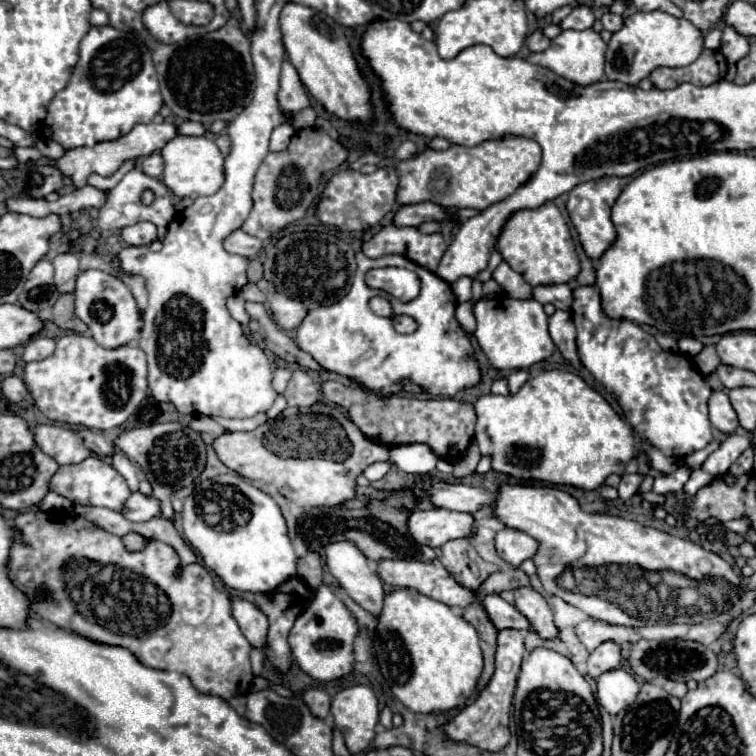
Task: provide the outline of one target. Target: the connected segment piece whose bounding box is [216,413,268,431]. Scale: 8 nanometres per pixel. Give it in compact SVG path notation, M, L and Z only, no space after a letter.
M258 413L254 417L248 419L216 419L222 427L226 427L228 431L254 431L258 425L262 425L266 421L266 413Z

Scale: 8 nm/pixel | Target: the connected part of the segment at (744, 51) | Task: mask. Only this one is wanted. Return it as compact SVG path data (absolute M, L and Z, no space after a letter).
M724 27L720 53L728 59L728 63L738 63L740 59L744 59L748 55L748 39L738 35L730 27Z

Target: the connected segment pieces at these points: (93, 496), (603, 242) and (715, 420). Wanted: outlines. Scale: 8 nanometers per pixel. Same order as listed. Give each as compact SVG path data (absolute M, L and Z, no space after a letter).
M88 457L76 465L62 465L50 481L50 491L60 493L80 505L108 507L114 511L120 511L124 499L128 499L128 495L130 495L130 489L126 485L124 477L106 459L100 459L100 457Z
M600 177L600 179L584 181L568 193L566 209L570 213L570 219L576 227L576 231L578 231L578 237L580 237L580 243L582 243L586 255L592 257L592 259L598 259L610 247L610 243L616 237L614 225L610 221L610 209L614 205L616 197L620 195L620 191L622 191L622 179L618 179L618 177Z
M712 391L708 409L710 409L710 423L718 431L728 433L728 435L734 433L734 429L738 427L738 419L736 419L736 411L732 409L732 403L724 391Z

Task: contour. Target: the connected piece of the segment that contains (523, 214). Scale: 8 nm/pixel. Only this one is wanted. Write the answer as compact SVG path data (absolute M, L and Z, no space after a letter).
M546 203L538 209L524 209L514 213L498 239L496 249L504 257L504 261L524 277L532 287L538 285L556 285L568 283L578 277L580 261L574 249L574 241L570 237L568 225L554 203Z

